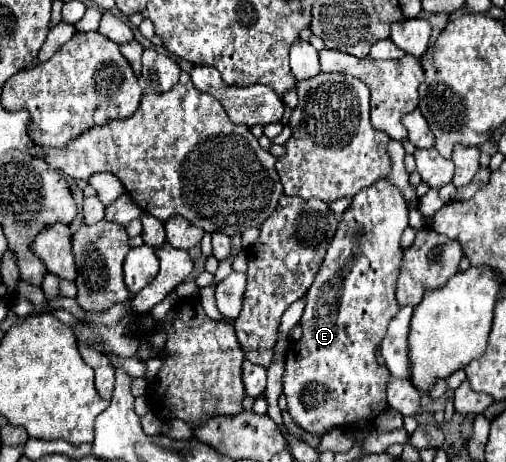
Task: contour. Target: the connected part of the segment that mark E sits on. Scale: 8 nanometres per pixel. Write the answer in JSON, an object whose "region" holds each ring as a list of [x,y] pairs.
{"region":[[[386,179],[376,181],[376,185],[370,185],[368,189],[362,189],[360,193],[356,193],[356,197],[352,199],[352,205],[344,211],[342,221],[338,225],[338,231],[326,251],[324,263],[316,275],[316,281],[312,283],[312,287],[308,289],[308,303],[304,309],[304,315],[300,319],[300,325],[304,329],[300,341],[292,343],[290,349],[286,351],[286,371],[284,371],[284,395],[288,399],[288,413],[292,415],[292,419],[306,431],[310,433],[322,433],[328,427],[348,427],[354,423],[372,423],[386,407],[386,381],[388,381],[388,369],[380,367],[376,361],[376,347],[378,343],[384,339],[384,333],[388,329],[388,321],[398,313],[400,305],[396,301],[396,283],[398,283],[398,275],[400,275],[400,261],[402,261],[402,249],[400,249],[400,237],[404,233],[404,229],[408,227],[408,205],[406,199],[402,195],[402,191],[394,185],[390,185]]]}

